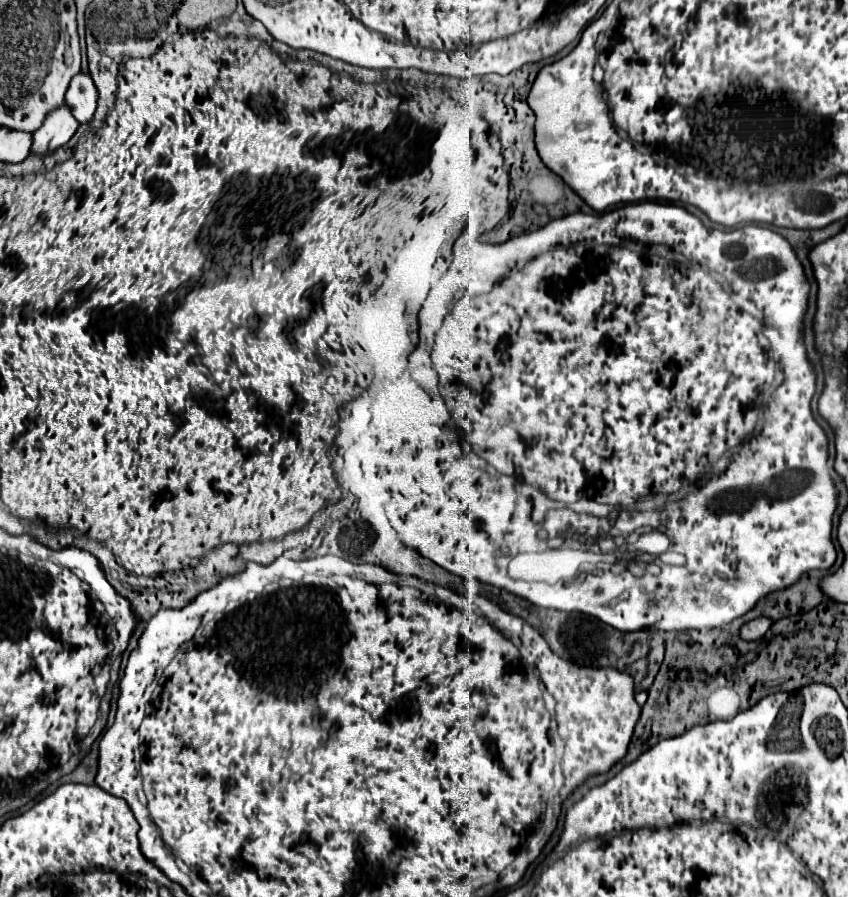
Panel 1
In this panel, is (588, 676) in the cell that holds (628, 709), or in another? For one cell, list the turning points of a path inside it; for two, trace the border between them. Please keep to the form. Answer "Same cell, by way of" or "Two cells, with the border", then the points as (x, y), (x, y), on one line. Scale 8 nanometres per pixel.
Same cell, by way of (610, 713), (598, 682)

